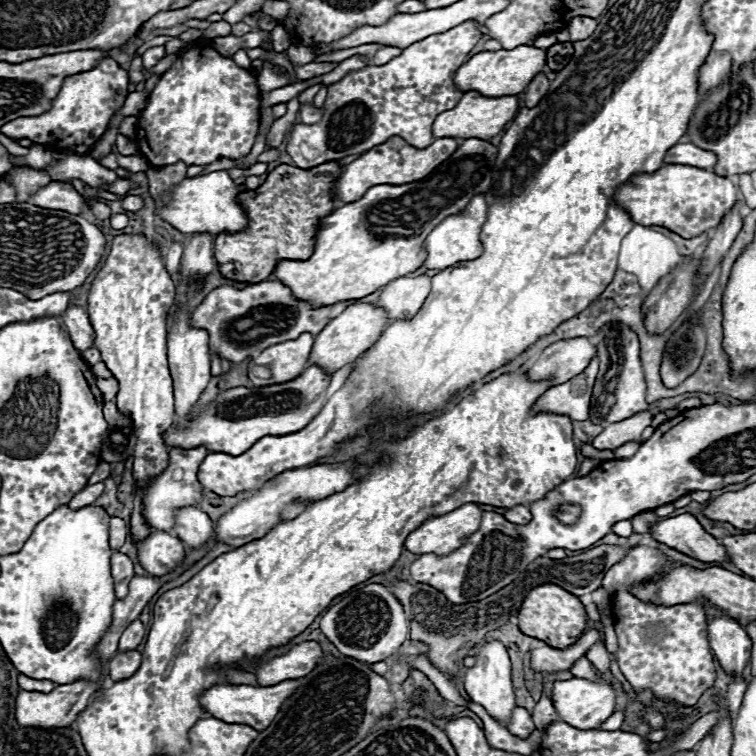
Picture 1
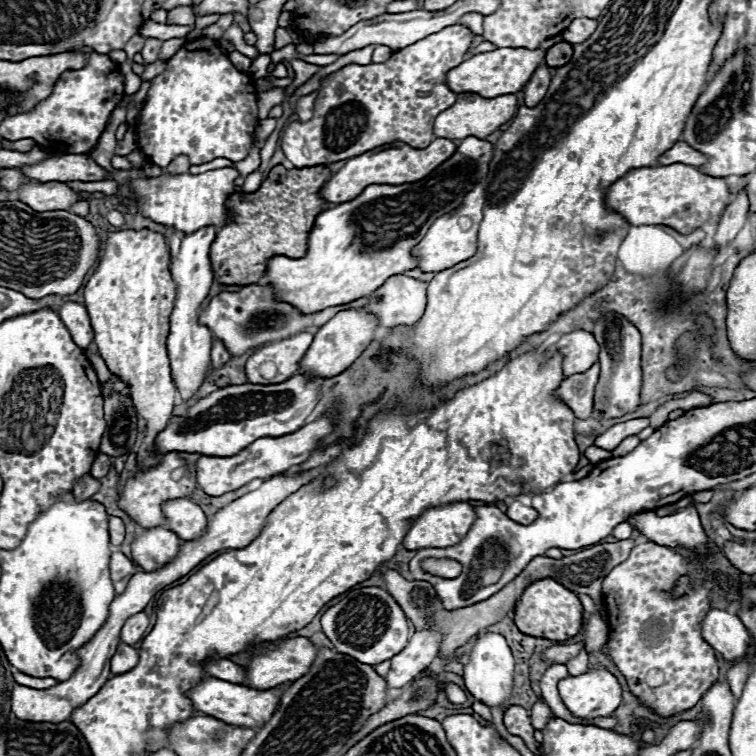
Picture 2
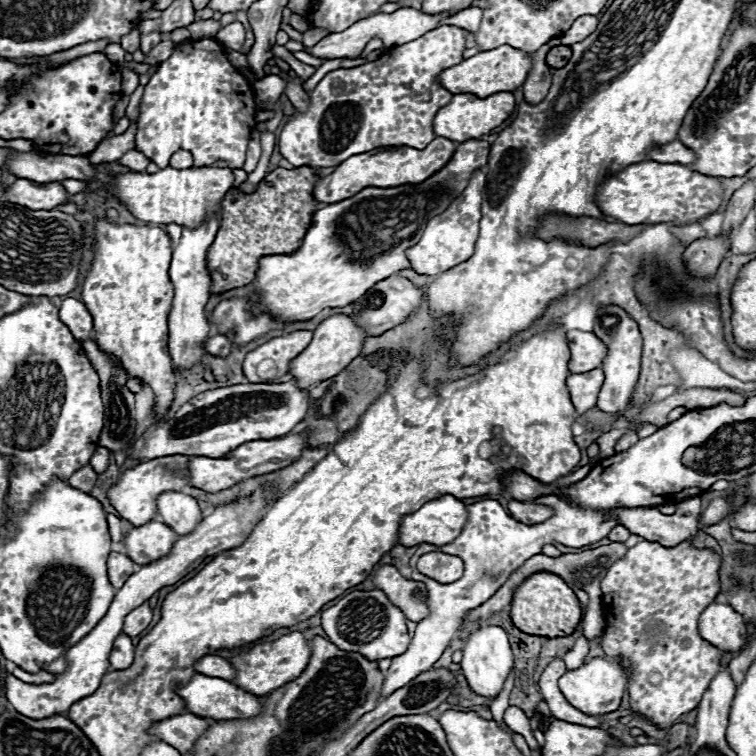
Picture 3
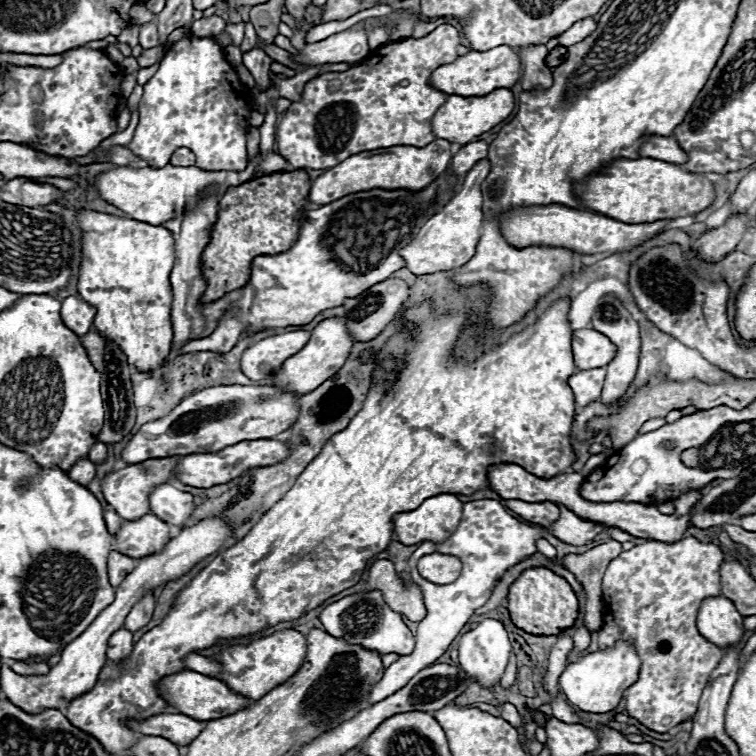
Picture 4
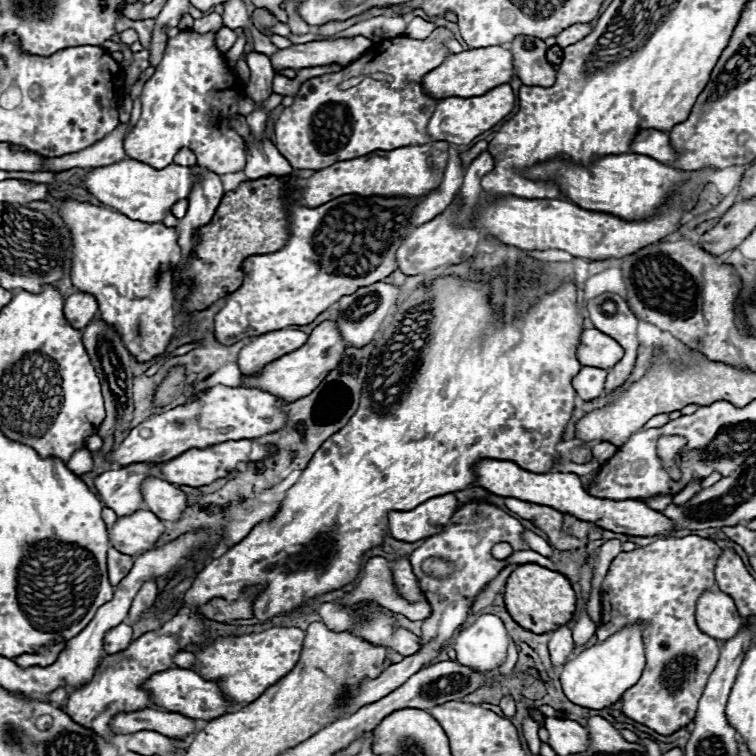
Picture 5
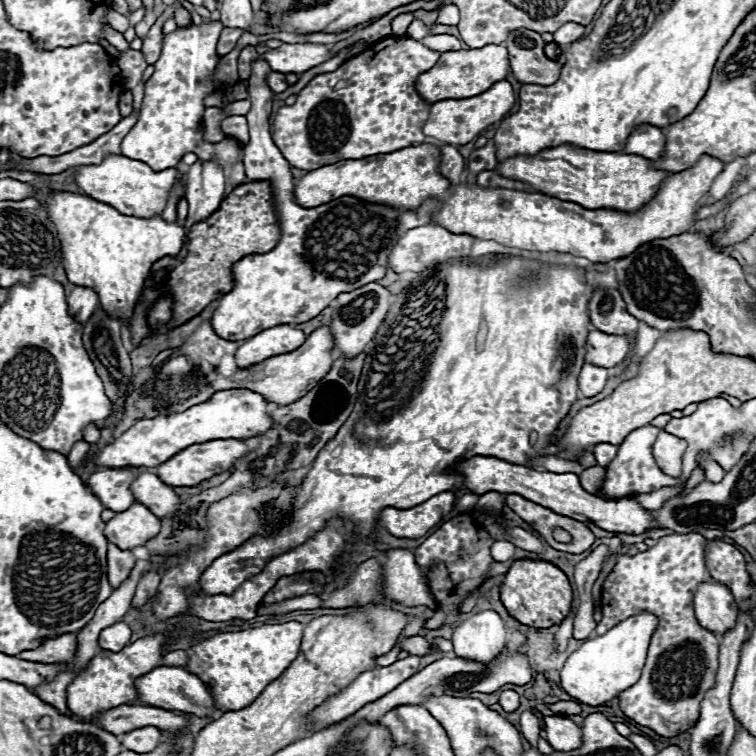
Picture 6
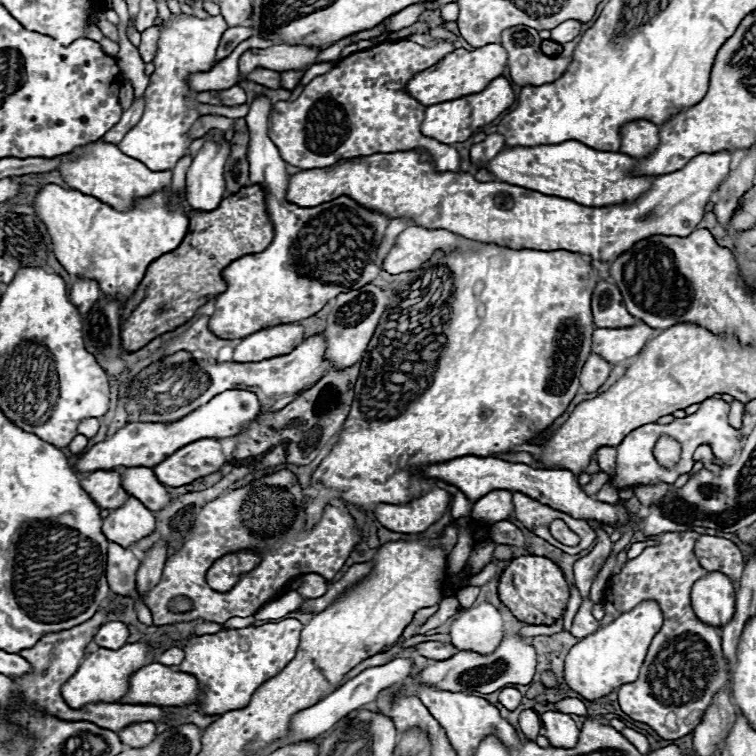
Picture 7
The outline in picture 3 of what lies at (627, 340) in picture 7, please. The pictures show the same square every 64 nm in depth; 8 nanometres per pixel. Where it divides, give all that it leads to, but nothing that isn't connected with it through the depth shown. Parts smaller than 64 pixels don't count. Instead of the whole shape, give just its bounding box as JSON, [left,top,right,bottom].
[566,330,606,374]

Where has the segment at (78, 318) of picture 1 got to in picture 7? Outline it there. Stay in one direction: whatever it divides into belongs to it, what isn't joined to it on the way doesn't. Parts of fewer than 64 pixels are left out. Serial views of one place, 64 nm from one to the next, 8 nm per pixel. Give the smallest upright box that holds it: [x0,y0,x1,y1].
[70,280,100,316]

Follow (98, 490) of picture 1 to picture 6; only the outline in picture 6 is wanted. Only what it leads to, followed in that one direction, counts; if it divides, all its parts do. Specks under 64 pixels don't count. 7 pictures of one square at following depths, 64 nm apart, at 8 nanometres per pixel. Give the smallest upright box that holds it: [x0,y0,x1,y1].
[68,442,90,468]

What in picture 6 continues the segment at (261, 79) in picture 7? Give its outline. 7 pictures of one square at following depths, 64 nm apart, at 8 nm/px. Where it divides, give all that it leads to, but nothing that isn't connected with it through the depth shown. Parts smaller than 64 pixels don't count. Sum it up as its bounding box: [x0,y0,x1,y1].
[268,72,288,92]

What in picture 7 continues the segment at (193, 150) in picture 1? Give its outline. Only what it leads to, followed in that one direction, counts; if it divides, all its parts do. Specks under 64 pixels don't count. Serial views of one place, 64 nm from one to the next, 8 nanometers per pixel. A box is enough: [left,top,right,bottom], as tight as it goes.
[118,14,228,172]

